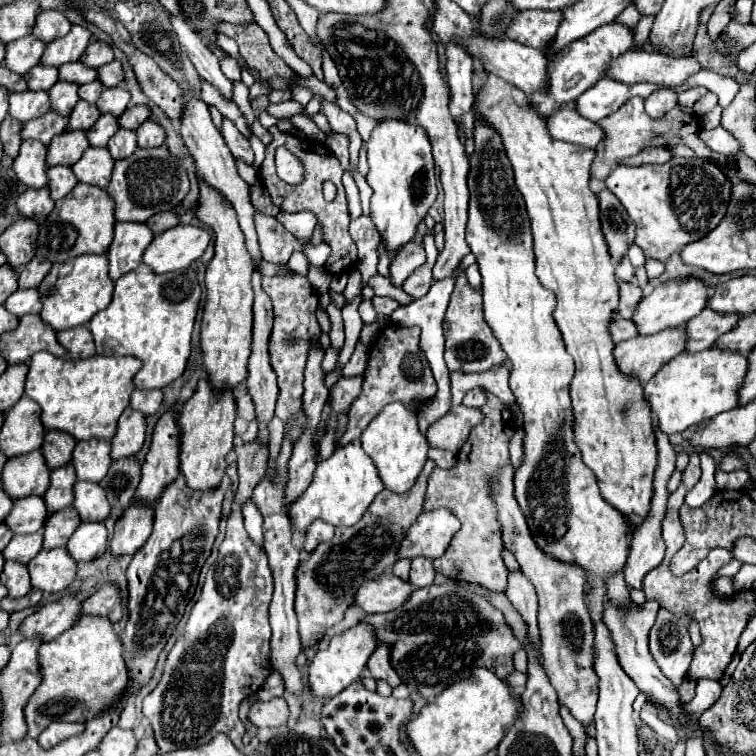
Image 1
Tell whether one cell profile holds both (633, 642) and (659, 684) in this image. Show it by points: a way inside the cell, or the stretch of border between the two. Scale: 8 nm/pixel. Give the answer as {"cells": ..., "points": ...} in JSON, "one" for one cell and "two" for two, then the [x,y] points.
{"cells":"one","points":[[633,660],[652,681]]}

